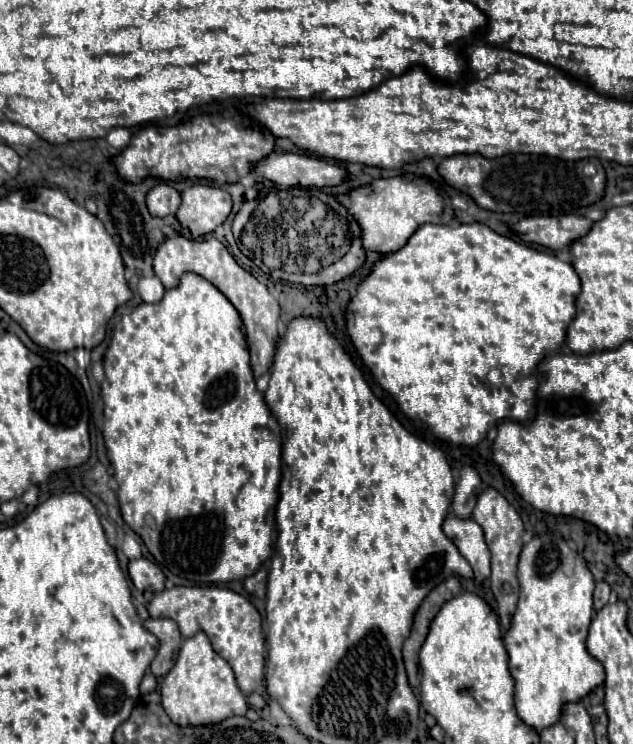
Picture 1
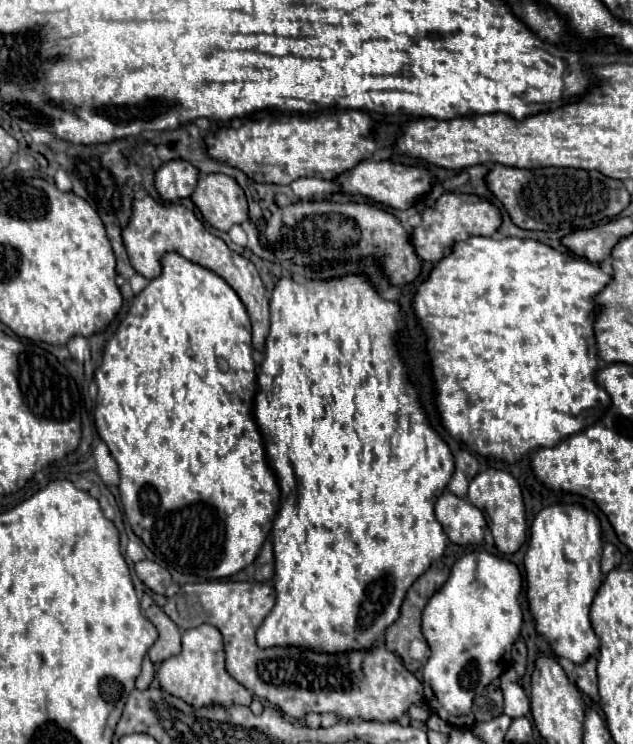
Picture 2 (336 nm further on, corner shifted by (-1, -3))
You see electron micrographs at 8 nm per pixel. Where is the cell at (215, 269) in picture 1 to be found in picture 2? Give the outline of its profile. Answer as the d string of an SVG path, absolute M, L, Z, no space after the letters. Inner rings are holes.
M149 195L143 199L133 199L131 201L131 219L127 227L121 231L123 243L129 255L129 261L137 273L141 273L145 279L153 279L161 273L161 257L163 253L177 251L185 259L199 263L217 275L221 275L239 295L243 305L247 307L251 325L253 325L253 347L263 351L265 349L265 337L269 333L269 301L265 297L265 287L261 283L261 277L255 269L255 265L241 257L239 253L231 251L223 239L215 237L211 231L205 229L203 221L185 205L175 205L175 203L157 203Z

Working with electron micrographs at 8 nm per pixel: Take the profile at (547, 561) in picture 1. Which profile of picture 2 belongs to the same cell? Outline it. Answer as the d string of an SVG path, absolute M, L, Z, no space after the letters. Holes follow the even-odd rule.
M581 505L545 507L531 525L531 545L525 555L529 607L537 631L551 641L553 651L559 657L569 657L577 665L597 655L599 649L589 609L603 577L599 569L601 551L601 523L593 511Z

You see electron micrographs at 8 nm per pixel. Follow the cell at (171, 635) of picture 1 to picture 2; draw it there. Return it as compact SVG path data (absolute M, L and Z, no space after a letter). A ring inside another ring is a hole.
M155 603L145 611L145 615L159 631L159 639L149 649L149 659L155 665L159 665L161 661L165 661L165 659L169 659L181 651L181 635L179 635L177 625Z

